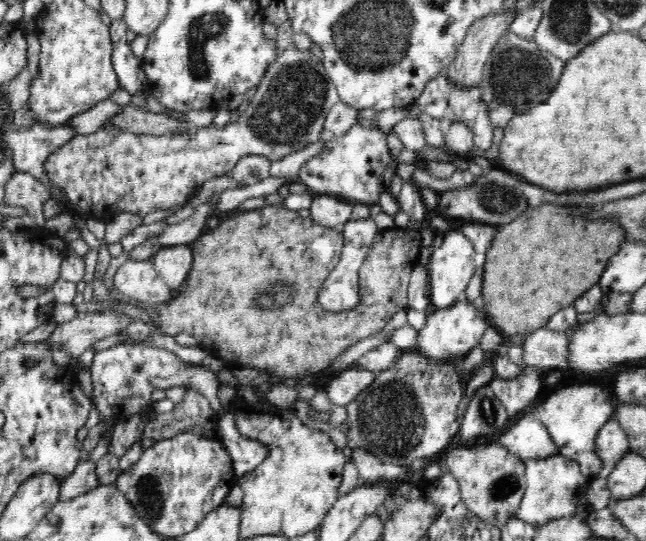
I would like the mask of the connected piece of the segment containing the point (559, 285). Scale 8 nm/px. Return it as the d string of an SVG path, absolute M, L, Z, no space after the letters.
M544 204L520 214L514 222L499 225L495 229L490 248L485 252L482 277L482 301L486 303L486 311L490 324L504 338L516 334L530 334L544 324L562 308L566 308L599 281L606 269L606 258L618 252L618 244L622 242L624 232L618 224L612 222L590 222L576 214L574 210L566 210L560 206Z

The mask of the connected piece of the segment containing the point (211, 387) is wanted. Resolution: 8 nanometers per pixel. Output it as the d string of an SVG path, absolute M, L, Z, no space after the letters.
M128 340L126 344L95 352L91 365L92 385L94 386L93 403L99 414L99 424L108 420L122 420L139 412L143 406L152 404L151 395L156 389L186 387L202 394L210 402L211 410L218 416L223 413L219 398L220 386L218 375L201 365L190 366L171 351L156 350L144 344Z

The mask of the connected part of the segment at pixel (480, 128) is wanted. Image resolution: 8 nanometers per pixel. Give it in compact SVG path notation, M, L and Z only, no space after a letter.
M443 72L436 78L428 80L422 94L417 98L416 104L422 113L426 113L431 120L436 120L444 125L448 123L464 123L473 132L475 153L485 154L492 146L493 126L488 116L488 107L481 101L481 85L457 86L447 79Z

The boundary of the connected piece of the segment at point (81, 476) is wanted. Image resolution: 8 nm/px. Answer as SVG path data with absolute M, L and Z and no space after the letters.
M79 461L76 468L74 468L74 472L60 485L59 500L65 502L94 490L98 486L96 464L94 462Z

